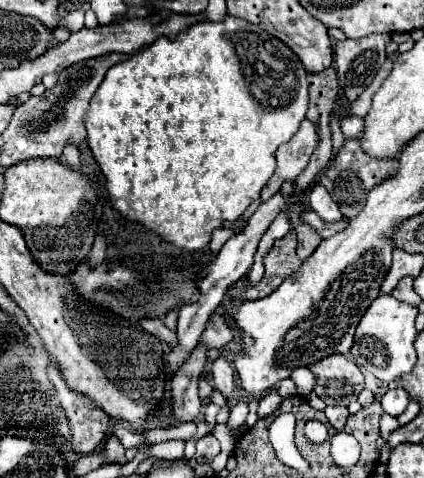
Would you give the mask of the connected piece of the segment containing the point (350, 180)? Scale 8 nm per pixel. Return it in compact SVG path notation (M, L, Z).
M345 139L345 145L339 149L339 153L333 157L333 161L319 173L319 185L323 185L331 197L335 199L335 203L339 205L339 209L343 211L345 217L355 217L361 207L365 205L367 193L371 191L373 185L377 185L379 181L383 181L389 175L395 175L399 169L397 159L375 159L367 153L363 153L361 149L361 139Z

